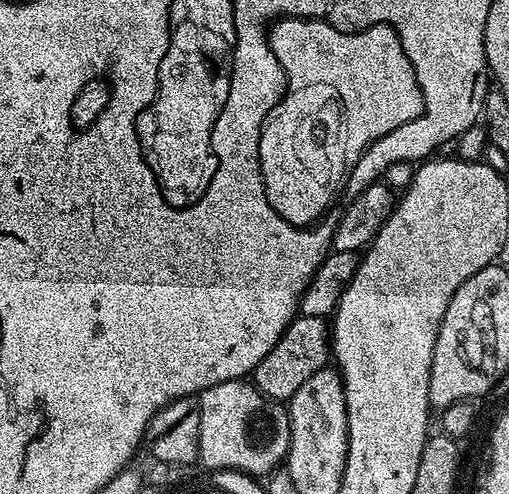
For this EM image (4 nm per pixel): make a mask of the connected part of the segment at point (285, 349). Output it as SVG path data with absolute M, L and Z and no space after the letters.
M296 314L295 320L287 326L285 333L281 333L277 345L273 345L273 349L269 349L269 353L265 353L265 357L261 357L256 365L253 372L255 388L269 399L290 401L293 393L297 393L297 389L301 389L301 385L305 385L305 381L309 381L313 373L328 366L331 358L331 328L328 320Z

